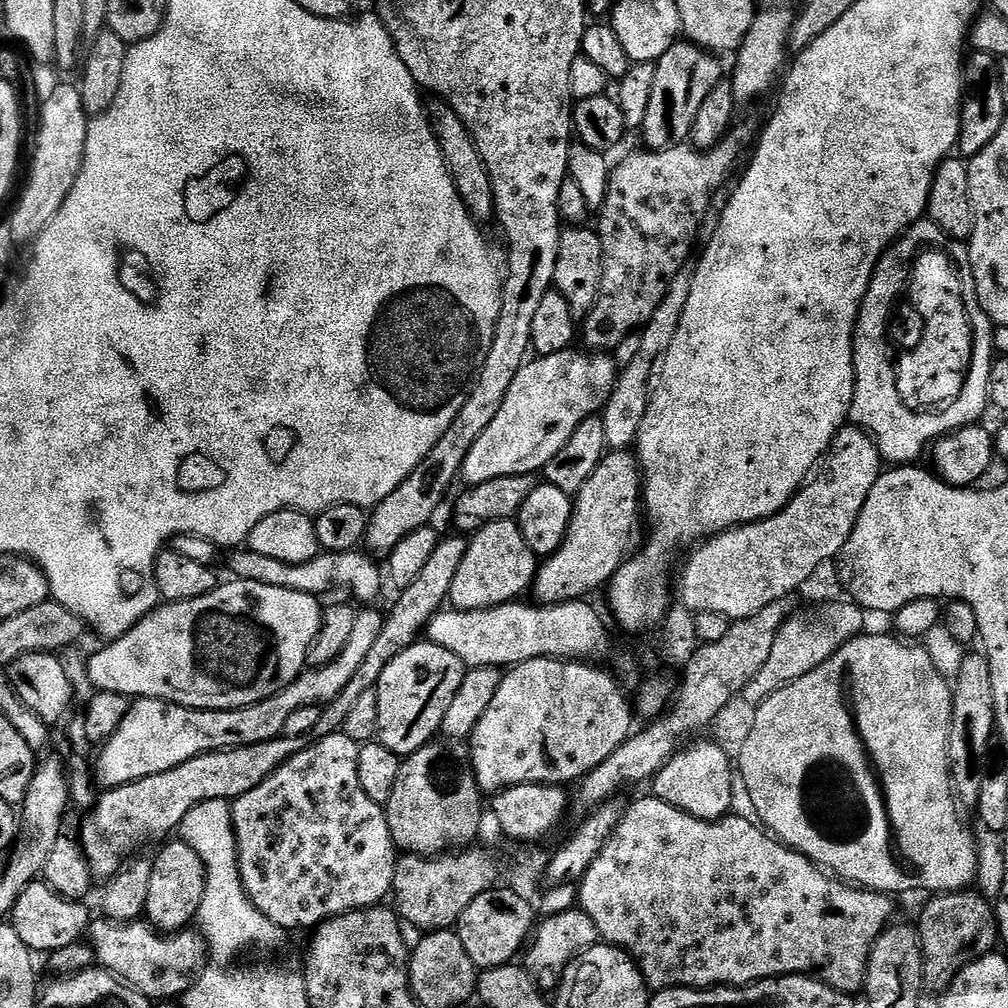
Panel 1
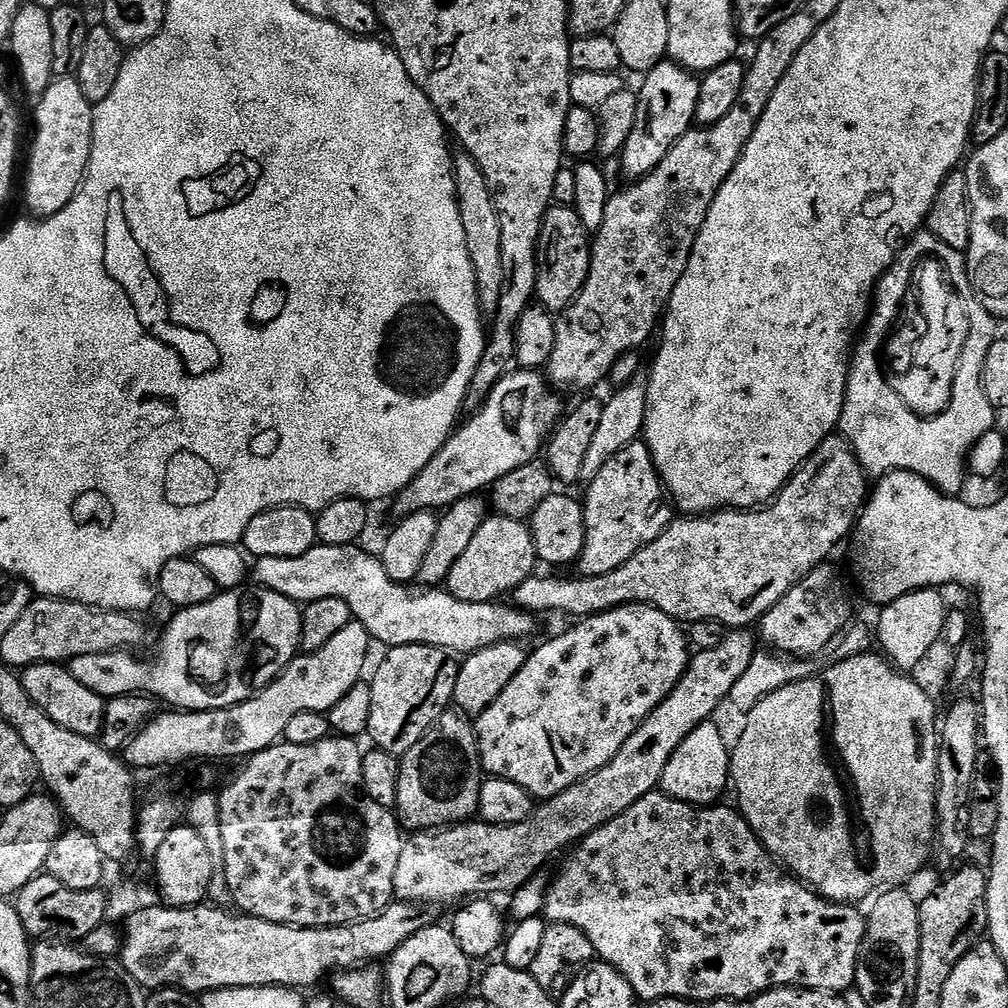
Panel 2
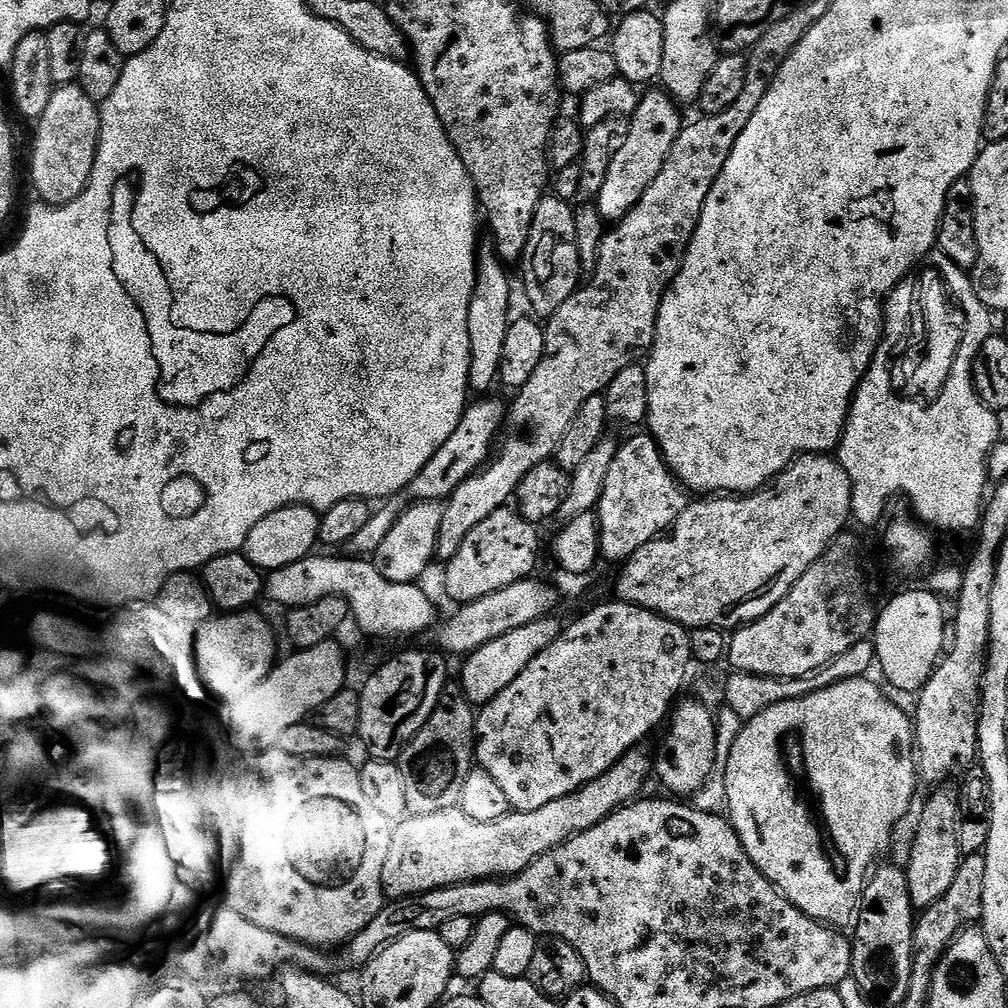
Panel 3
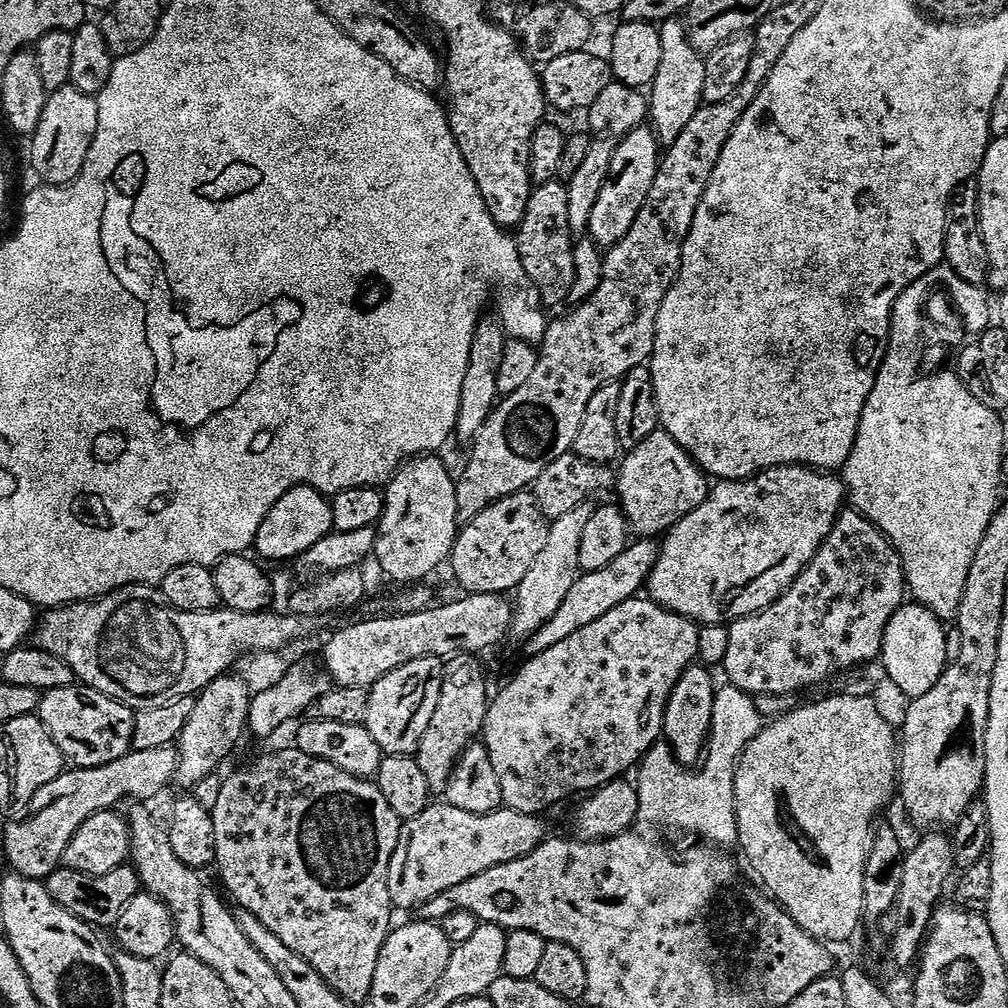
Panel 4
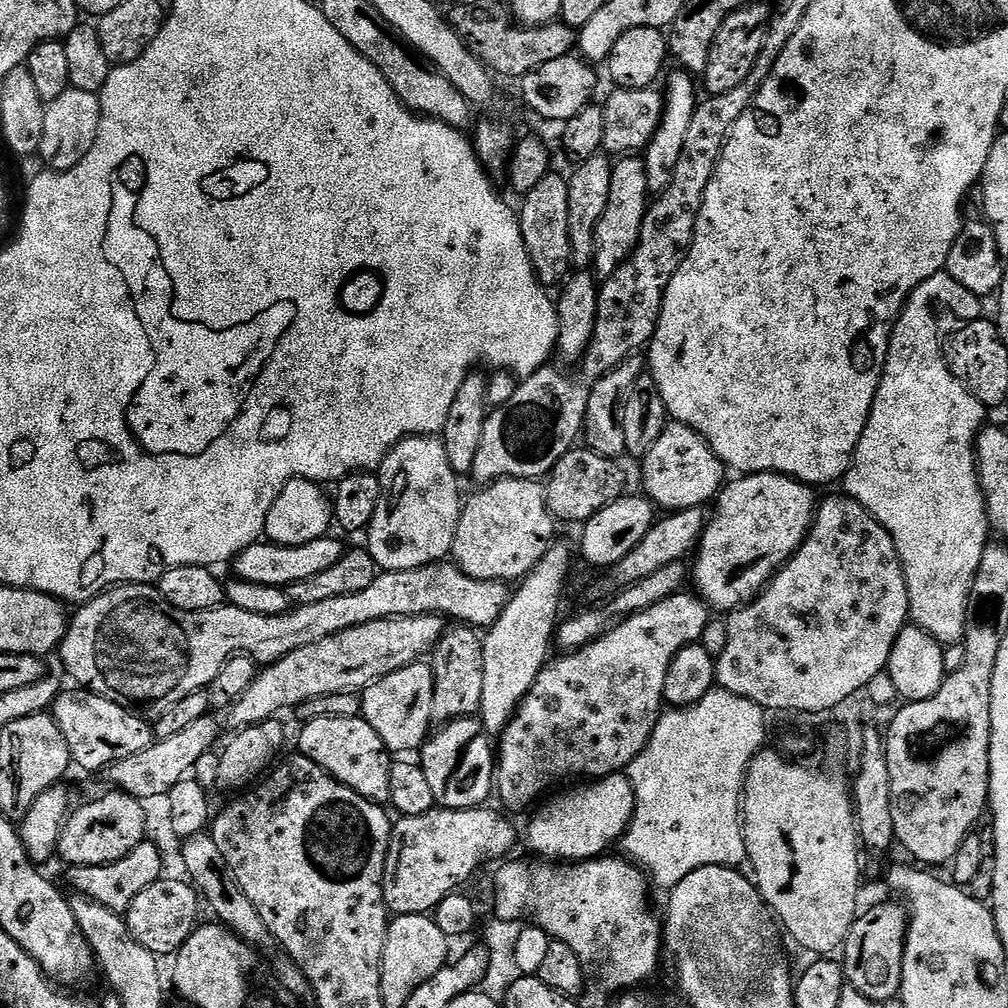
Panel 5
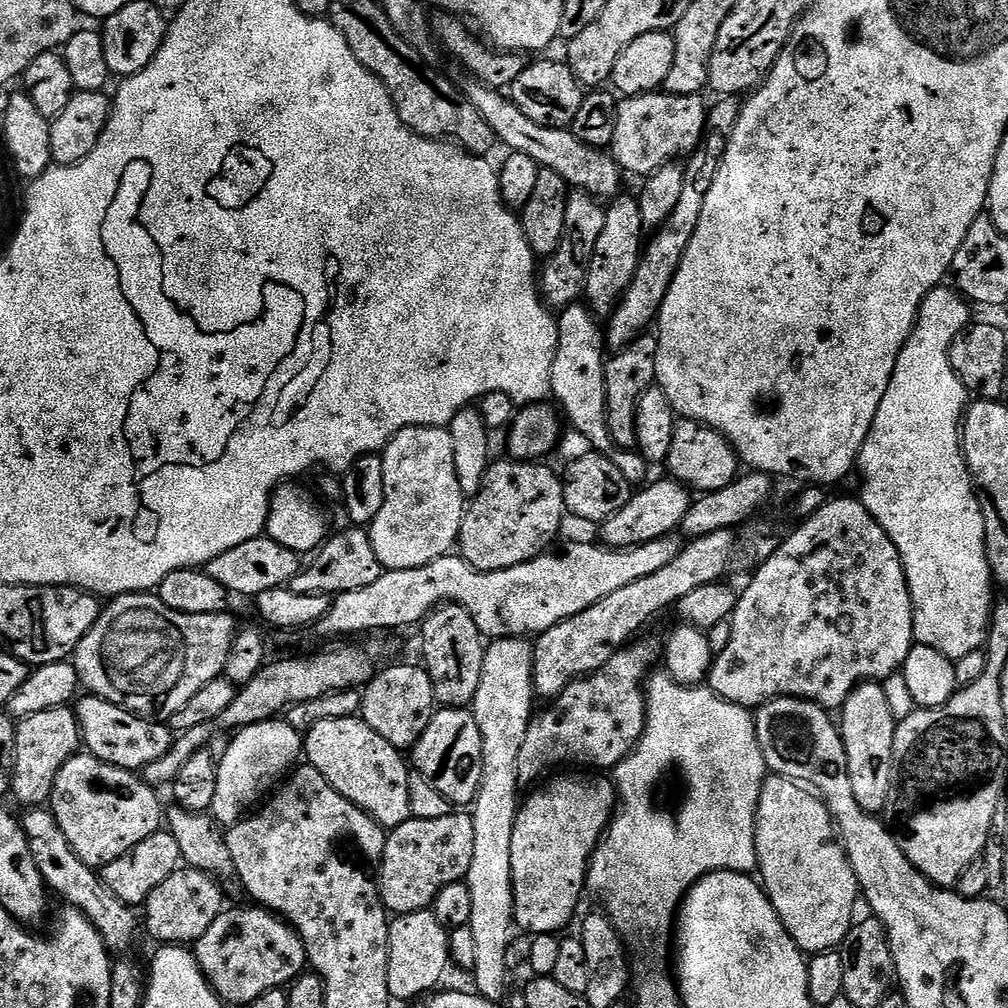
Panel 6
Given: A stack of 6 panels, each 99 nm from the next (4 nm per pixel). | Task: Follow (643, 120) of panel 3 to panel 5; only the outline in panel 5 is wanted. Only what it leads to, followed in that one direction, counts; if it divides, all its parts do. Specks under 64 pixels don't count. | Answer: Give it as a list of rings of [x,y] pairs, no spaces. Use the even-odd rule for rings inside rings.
[[[629,154],[617,159],[613,163],[610,178],[610,202],[606,202],[606,210],[598,222],[592,243],[593,266],[591,265],[591,267],[601,281],[610,279],[628,261],[628,255],[636,249],[649,203],[650,193],[643,159],[636,154]]]

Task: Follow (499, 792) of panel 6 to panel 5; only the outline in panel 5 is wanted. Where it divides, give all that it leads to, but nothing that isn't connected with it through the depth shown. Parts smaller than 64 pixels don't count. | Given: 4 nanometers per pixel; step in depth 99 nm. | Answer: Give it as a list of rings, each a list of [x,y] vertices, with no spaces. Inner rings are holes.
[[[560,542],[553,543],[552,547],[546,550],[546,554],[530,570],[523,580],[519,581],[520,588],[511,593],[508,597],[508,604],[502,610],[498,622],[494,622],[491,628],[483,633],[482,639],[482,702],[478,719],[484,725],[485,732],[489,737],[499,737],[504,731],[508,721],[512,719],[512,713],[524,700],[530,686],[538,678],[538,674],[549,663],[548,647],[551,649],[554,644],[554,637],[558,627],[556,615],[560,612],[560,603],[564,600],[564,587],[568,584],[568,571],[572,568],[572,552],[566,545]]]

